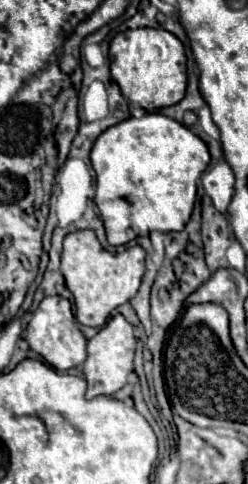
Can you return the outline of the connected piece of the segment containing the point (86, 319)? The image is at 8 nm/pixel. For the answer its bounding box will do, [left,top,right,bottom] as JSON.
[62,230,144,326]

